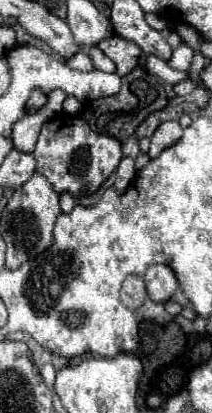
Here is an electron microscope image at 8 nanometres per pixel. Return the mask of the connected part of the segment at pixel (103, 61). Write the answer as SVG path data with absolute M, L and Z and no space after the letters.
M90 48L90 58L92 58L96 70L102 70L102 72L116 72L116 64L114 64L108 56L104 56L98 48Z

